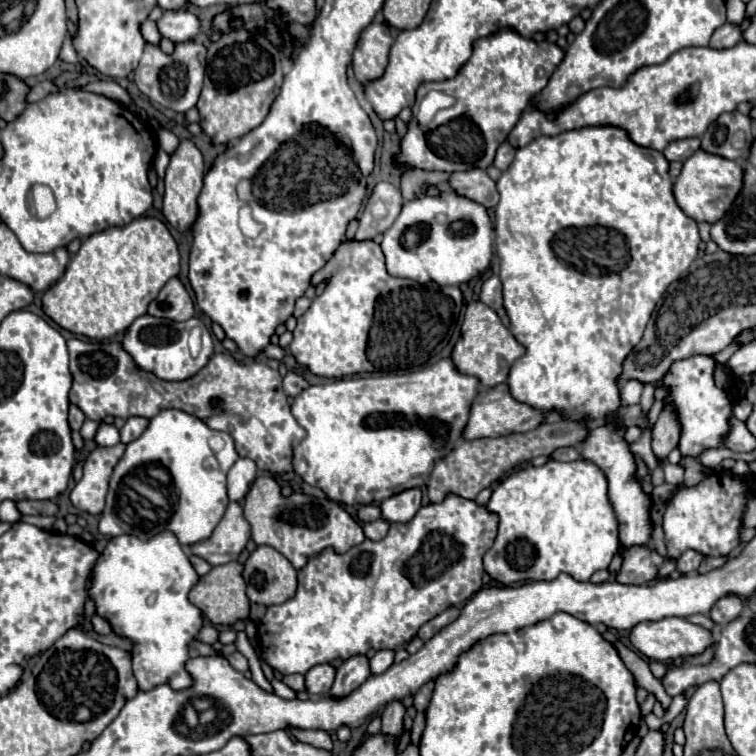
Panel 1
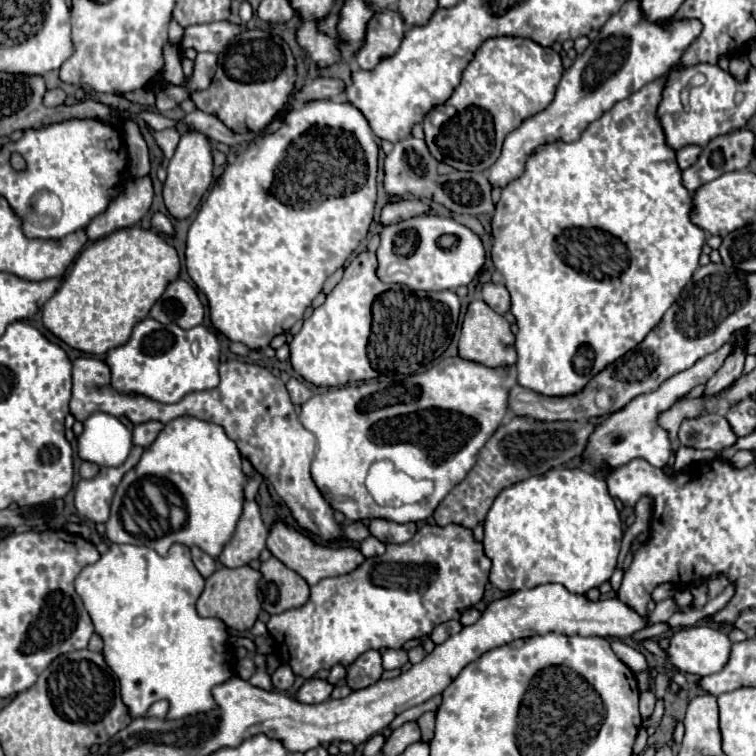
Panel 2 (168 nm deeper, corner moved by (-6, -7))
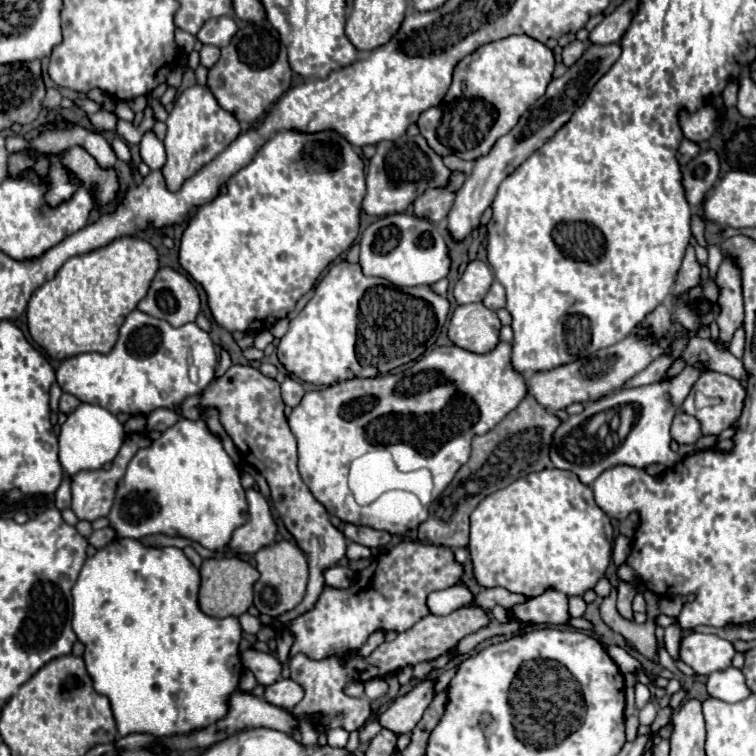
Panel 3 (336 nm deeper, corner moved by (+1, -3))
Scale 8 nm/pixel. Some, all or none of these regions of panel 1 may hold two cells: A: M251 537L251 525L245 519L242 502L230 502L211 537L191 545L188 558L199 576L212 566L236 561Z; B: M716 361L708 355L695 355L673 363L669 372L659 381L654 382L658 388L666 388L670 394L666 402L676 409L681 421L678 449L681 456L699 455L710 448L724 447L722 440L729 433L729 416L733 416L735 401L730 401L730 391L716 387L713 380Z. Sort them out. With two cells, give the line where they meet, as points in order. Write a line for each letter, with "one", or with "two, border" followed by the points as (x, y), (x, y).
A: two, border (188, 553), (197, 554), (212, 565)
B: one

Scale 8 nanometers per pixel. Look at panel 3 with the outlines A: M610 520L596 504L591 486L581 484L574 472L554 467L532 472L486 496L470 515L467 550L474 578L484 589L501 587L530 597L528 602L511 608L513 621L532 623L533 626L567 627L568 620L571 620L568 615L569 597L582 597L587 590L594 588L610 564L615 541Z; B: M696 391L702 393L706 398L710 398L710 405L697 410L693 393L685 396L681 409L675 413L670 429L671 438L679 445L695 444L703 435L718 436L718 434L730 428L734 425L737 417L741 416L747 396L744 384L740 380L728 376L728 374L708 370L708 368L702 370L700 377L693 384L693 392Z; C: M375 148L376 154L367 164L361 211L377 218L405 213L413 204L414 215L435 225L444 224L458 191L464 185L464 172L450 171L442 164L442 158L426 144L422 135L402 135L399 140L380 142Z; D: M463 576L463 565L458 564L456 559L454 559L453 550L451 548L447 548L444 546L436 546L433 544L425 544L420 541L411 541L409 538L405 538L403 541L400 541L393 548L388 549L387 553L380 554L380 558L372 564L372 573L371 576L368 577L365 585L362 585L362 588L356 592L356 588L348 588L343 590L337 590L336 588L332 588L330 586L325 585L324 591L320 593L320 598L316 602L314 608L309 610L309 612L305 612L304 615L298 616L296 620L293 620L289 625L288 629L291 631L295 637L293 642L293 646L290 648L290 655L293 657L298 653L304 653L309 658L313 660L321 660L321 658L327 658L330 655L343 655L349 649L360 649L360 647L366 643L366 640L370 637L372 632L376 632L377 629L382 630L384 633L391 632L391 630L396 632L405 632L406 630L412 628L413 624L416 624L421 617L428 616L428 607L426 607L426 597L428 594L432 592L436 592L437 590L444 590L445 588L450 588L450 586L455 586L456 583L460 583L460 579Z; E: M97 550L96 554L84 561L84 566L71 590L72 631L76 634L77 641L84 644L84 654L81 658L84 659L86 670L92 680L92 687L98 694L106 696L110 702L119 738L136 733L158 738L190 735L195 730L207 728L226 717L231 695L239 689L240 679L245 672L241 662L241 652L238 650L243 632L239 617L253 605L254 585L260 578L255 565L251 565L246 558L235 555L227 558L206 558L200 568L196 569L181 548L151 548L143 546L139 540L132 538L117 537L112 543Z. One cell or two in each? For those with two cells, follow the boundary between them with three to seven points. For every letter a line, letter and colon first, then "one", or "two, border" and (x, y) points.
A: two, border (568, 597), (562, 591), (550, 588), (530, 598)
B: two, border (680, 410), (692, 415), (697, 420), (700, 431), (703, 434)
C: two, border (451, 171), (443, 185), (428, 187), (413, 203)
D: one
E: two, border (199, 569), (199, 607), (205, 613), (214, 617), (228, 615), (238, 617)

